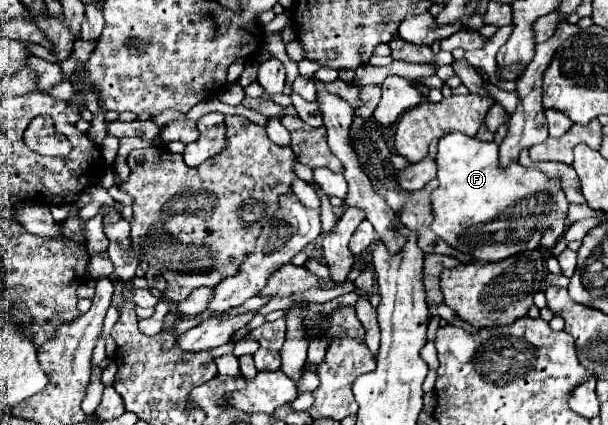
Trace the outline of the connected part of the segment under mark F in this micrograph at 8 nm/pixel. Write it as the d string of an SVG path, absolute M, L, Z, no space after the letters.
M460 132L448 134L438 142L436 164L438 164L436 178L440 186L432 194L434 222L430 228L452 248L470 254L476 262L498 262L516 256L518 252L536 250L540 246L542 232L546 232L546 228L550 228L554 220L566 218L568 214L568 200L564 196L560 180L552 178L550 182L550 176L546 176L544 172L524 168L518 162L510 162L510 166L500 168L496 142L482 142Z

